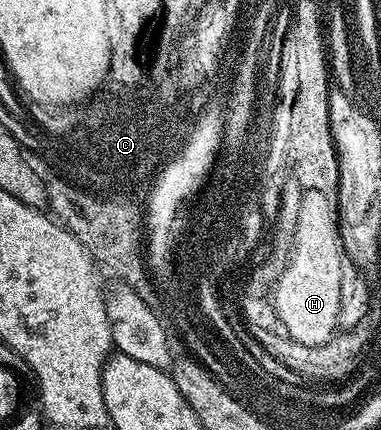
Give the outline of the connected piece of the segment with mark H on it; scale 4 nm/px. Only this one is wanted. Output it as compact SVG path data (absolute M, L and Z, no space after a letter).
M311 191L300 193L298 211L297 237L294 239L294 251L290 255L289 265L282 272L281 278L270 290L270 304L276 312L276 321L289 337L293 337L299 345L322 347L338 329L338 279L342 268L344 248L340 242L340 223L338 210L330 207L328 201Z

